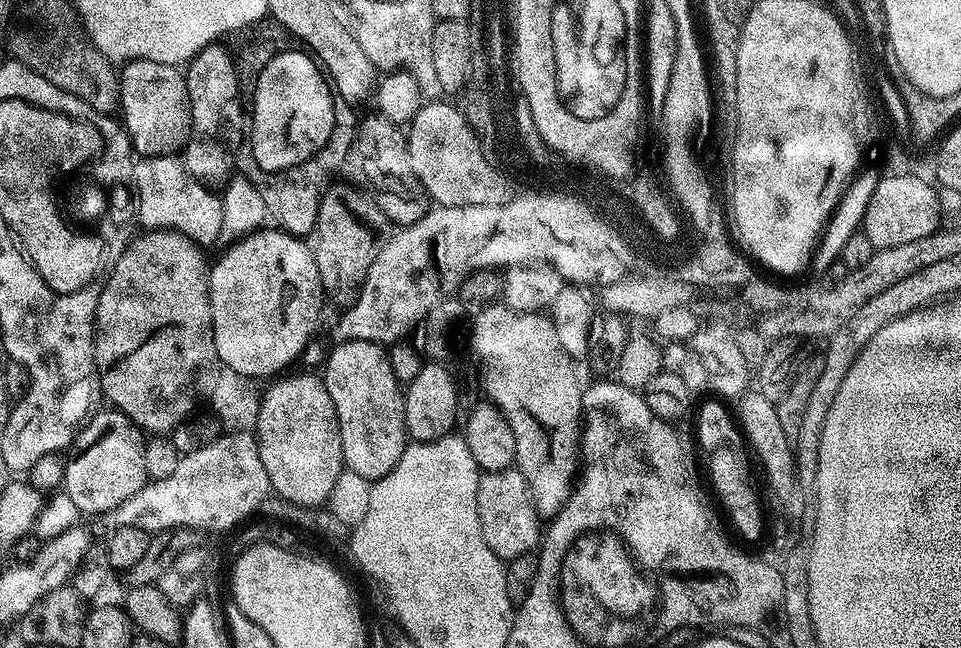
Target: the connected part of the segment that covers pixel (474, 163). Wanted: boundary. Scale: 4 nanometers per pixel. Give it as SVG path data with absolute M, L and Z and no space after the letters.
M428 102L419 108L416 116L407 125L406 135L408 137L408 157L414 166L414 174L422 182L422 186L428 191L429 197L437 205L445 208L454 206L480 206L492 204L495 201L505 201L507 192L506 185L493 172L488 164L480 159L480 152L474 142L475 134L471 130L466 118L456 108L454 103Z

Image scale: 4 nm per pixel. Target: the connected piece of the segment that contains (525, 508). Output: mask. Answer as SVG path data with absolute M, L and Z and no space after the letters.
M515 466L481 475L478 482L478 522L482 526L486 546L490 546L502 561L513 560L537 547L542 536L542 524L532 504L527 482Z

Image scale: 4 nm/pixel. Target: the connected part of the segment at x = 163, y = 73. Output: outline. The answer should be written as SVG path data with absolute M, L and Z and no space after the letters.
M130 60L120 78L122 124L132 139L137 157L170 156L179 153L192 134L192 107L188 101L185 73L179 67L149 60Z

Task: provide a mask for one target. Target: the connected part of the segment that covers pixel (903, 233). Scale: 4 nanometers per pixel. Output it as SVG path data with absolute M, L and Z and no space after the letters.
M917 174L913 179L905 179L903 176L898 178L890 178L881 175L877 182L877 188L873 192L873 196L866 206L865 216L862 223L862 231L866 234L866 238L870 238L870 242L877 248L893 248L894 246L903 246L906 242L914 242L917 238L926 238L926 234L935 232L941 227L940 208L942 212L942 201L938 195L937 189L924 181L923 175Z

